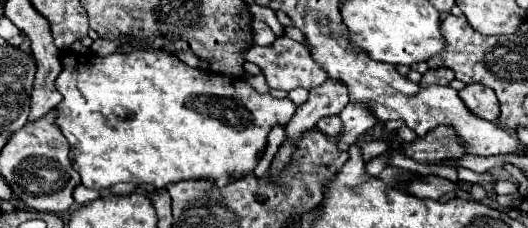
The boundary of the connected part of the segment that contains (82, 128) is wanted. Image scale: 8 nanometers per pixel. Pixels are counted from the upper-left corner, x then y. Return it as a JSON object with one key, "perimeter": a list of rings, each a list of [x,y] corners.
{"perimeter":[[[136,49],[128,55],[126,53],[112,53],[108,57],[98,57],[94,53],[66,53],[66,55],[62,55],[62,65],[64,65],[64,69],[58,75],[56,89],[62,93],[64,99],[62,99],[62,103],[56,105],[56,111],[58,111],[56,123],[70,143],[70,159],[72,159],[74,169],[82,177],[82,185],[86,185],[90,189],[98,189],[98,191],[110,189],[116,183],[152,185],[156,189],[164,189],[170,183],[188,181],[188,179],[210,179],[216,183],[216,187],[224,187],[230,183],[230,177],[242,179],[242,175],[248,175],[254,171],[254,167],[260,161],[260,155],[264,153],[264,149],[268,145],[268,133],[276,125],[284,127],[296,111],[296,105],[290,99],[276,99],[268,93],[258,93],[246,79],[226,79],[218,73],[188,67],[176,55],[168,55],[164,51],[140,51],[140,49]]]}

